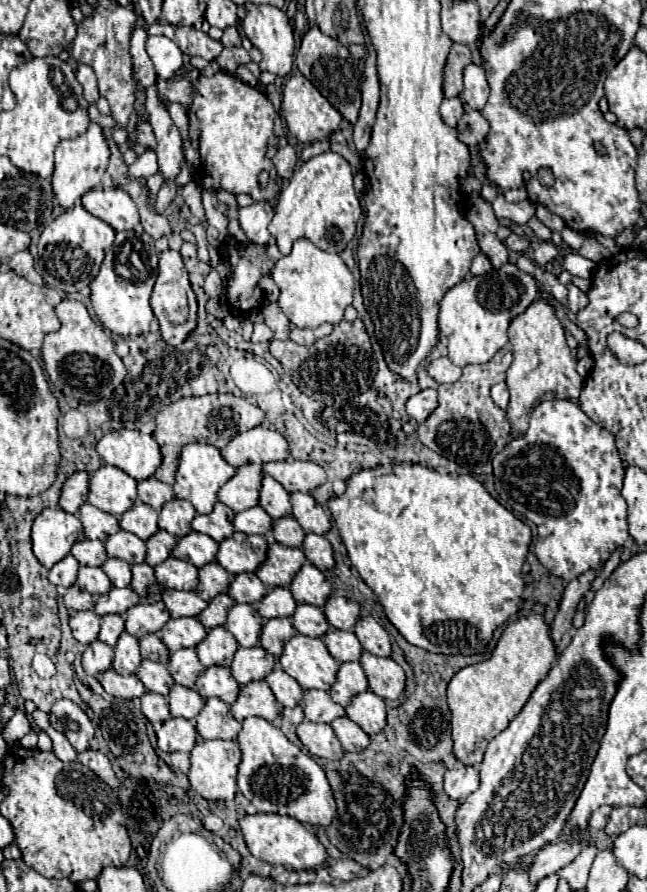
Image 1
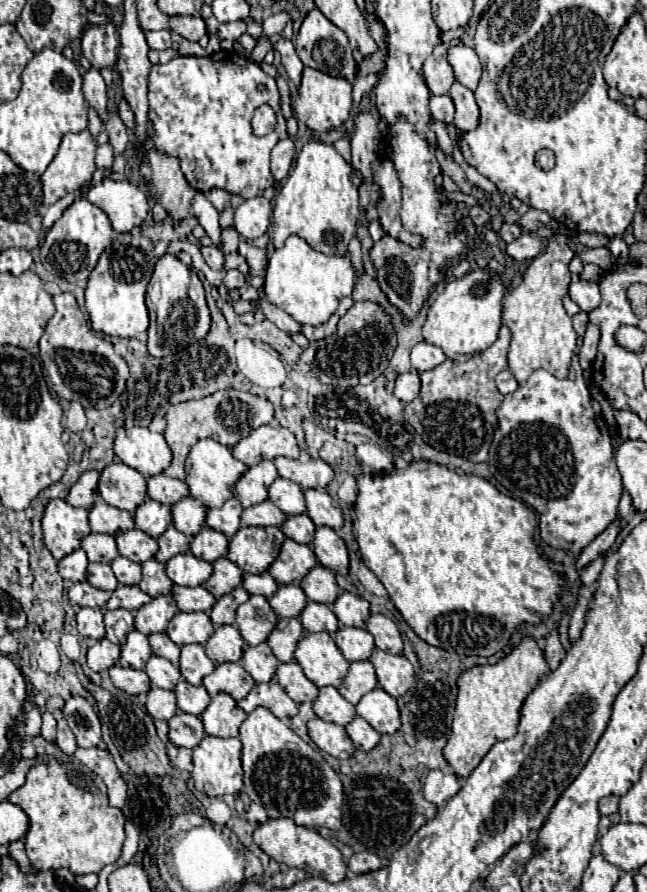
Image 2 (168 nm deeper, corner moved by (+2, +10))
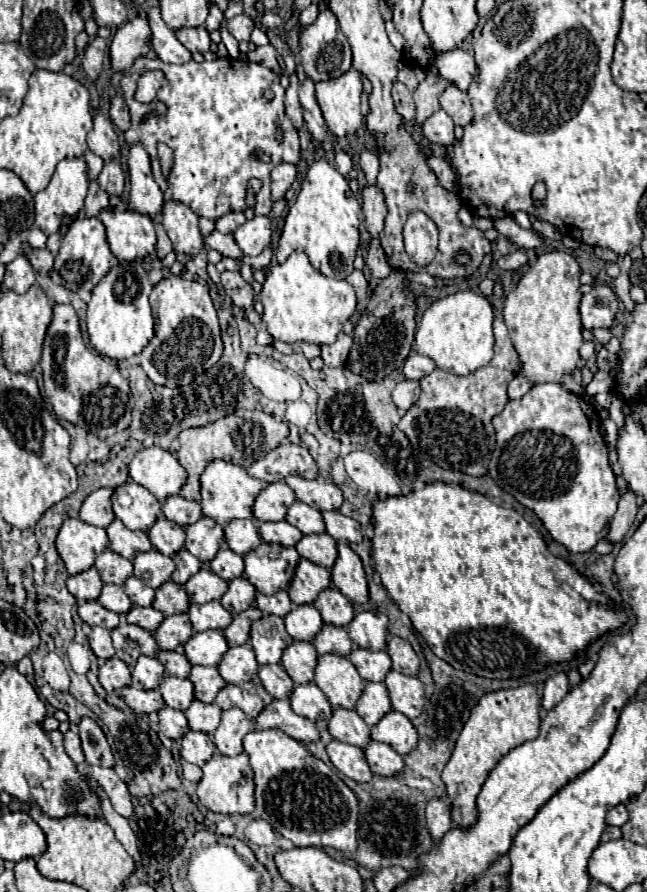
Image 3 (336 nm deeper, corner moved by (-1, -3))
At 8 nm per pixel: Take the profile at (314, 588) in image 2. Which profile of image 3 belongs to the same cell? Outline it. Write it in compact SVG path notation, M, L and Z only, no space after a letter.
M336 587L322 591L314 601L314 607L320 611L324 623L332 623L336 627L346 627L354 615L352 601L344 597Z

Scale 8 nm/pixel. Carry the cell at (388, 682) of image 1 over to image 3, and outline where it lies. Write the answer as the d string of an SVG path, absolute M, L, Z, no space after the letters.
M390 671L384 683L390 691L394 711L404 713L408 719L414 719L422 713L422 709L424 709L424 685L418 677L400 675L398 671Z

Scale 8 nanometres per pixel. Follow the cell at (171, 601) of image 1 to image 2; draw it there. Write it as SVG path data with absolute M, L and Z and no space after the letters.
M173 586L171 590L175 602L177 602L177 608L181 612L195 612L195 610L201 610L201 612L209 612L213 608L213 602L215 602L215 596L211 592L207 592L203 586L195 586L195 588L187 588L187 586Z

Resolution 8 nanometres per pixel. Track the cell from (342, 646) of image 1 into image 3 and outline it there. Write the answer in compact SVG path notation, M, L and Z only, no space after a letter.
M356 647L348 659L354 663L360 677L366 681L384 681L388 671L392 669L392 661L386 651L368 651Z

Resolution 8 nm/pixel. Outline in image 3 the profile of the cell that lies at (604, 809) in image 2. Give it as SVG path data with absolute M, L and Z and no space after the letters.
M616 805L616 807L612 807L612 809L608 811L608 815L606 815L606 823L608 823L608 825L622 827L626 821L628 821L628 811L626 811L624 805Z

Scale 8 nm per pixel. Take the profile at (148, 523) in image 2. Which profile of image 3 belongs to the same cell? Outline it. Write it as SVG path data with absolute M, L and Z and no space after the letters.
M160 517L148 531L148 537L152 541L152 545L162 553L172 557L176 551L180 551L184 547L184 539L186 539L186 531L184 527L168 521L166 517Z

